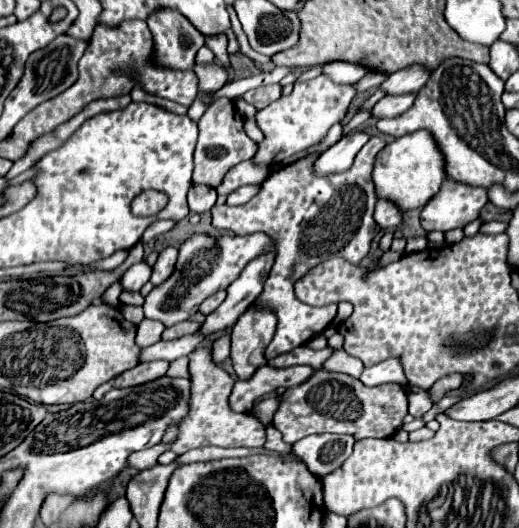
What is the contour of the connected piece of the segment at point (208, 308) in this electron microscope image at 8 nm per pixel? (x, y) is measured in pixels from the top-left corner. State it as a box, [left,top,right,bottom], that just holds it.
[200,291,226,315]

